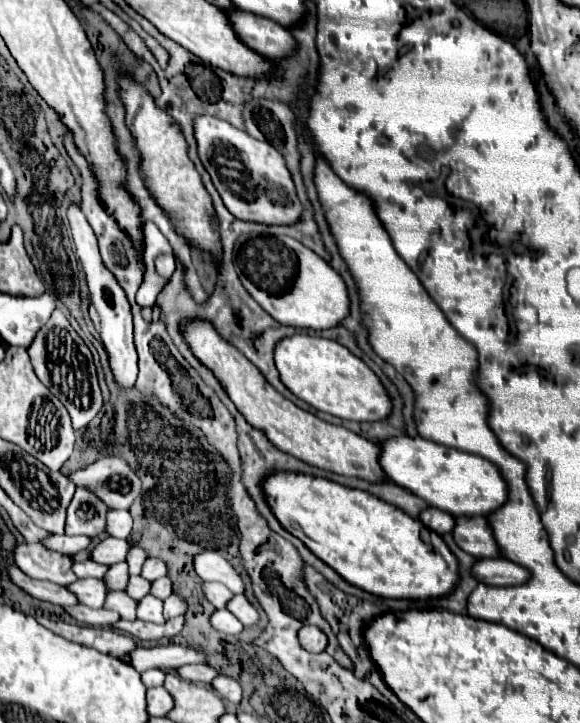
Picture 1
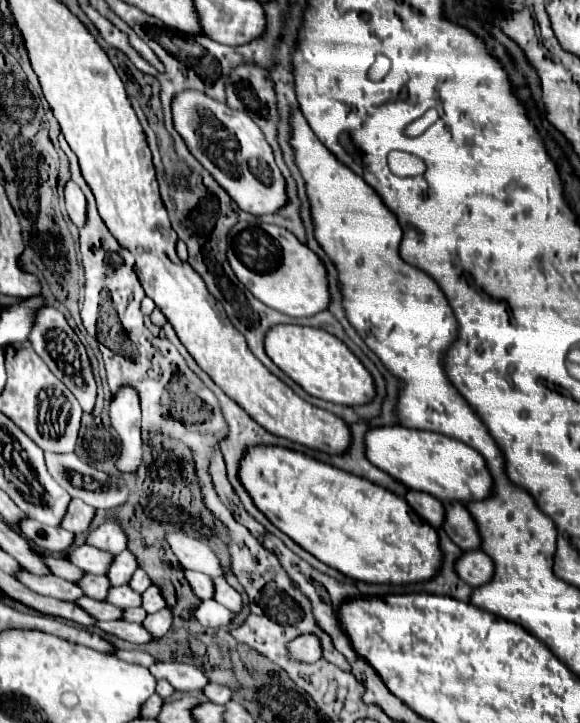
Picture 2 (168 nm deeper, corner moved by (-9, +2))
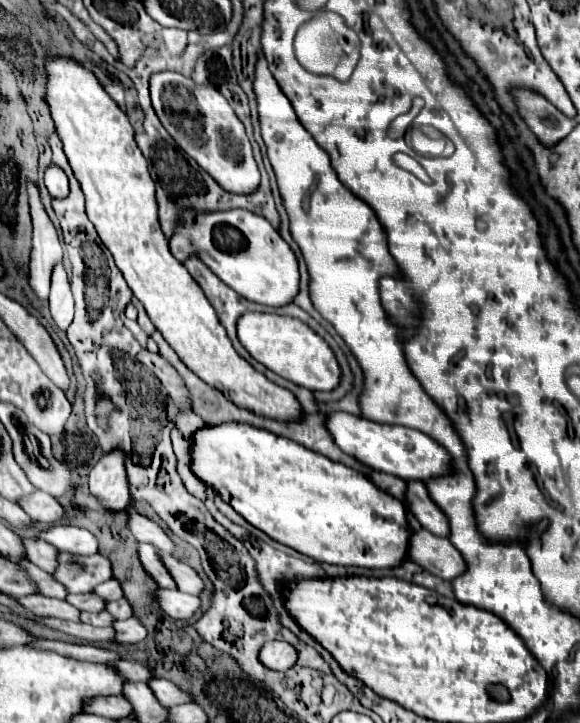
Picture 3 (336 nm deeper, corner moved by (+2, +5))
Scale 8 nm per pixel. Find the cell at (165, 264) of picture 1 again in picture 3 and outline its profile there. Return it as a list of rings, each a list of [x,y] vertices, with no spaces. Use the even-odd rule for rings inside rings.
[[[230,209],[230,211],[208,213],[198,219],[194,219],[192,215],[186,215],[186,219],[180,221],[180,225],[176,227],[176,233],[170,239],[170,251],[178,261],[186,261],[188,255],[196,253],[226,285],[230,285],[238,295],[254,303],[262,303],[268,307],[284,307],[292,303],[300,291],[300,273],[298,273],[298,261],[296,261],[294,251],[264,217],[250,211]],[[216,223],[228,223],[244,233],[242,235],[236,229],[228,229],[226,249],[236,251],[236,253],[224,255],[224,251],[220,251],[212,243],[212,227]],[[244,237],[248,239],[248,247],[246,247]]]

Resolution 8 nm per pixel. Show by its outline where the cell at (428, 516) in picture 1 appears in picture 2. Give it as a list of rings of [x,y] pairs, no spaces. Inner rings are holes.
[[[407,490],[405,494],[407,504],[433,528],[441,528],[443,524],[443,504],[435,496],[419,490]]]

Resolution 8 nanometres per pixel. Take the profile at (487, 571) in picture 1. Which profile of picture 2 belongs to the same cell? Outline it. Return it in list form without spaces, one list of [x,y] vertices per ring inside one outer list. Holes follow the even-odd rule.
[[[469,550],[469,552],[463,552],[455,560],[455,572],[463,582],[477,588],[477,586],[483,586],[487,580],[493,578],[495,566],[485,552]]]

